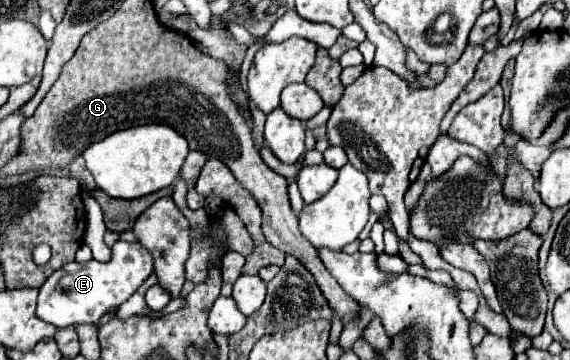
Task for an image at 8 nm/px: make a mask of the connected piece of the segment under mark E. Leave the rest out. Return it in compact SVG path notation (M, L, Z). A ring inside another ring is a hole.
M117 240L111 246L111 260L99 262L67 262L61 270L55 270L39 290L37 316L57 328L71 324L95 324L109 308L123 304L149 276L153 274L153 258L141 244Z

